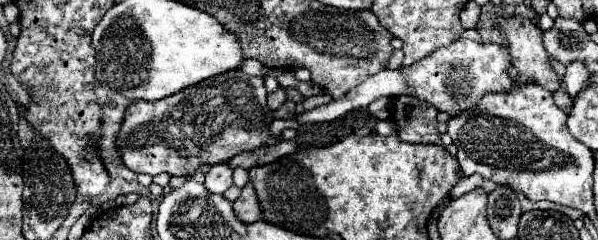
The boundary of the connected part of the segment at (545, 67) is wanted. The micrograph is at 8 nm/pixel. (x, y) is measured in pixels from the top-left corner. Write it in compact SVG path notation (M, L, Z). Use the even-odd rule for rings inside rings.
M499 17L495 19L505 33L511 51L511 63L519 71L515 89L537 83L547 91L559 91L559 75L553 71L545 47L541 45L541 29L525 17Z

